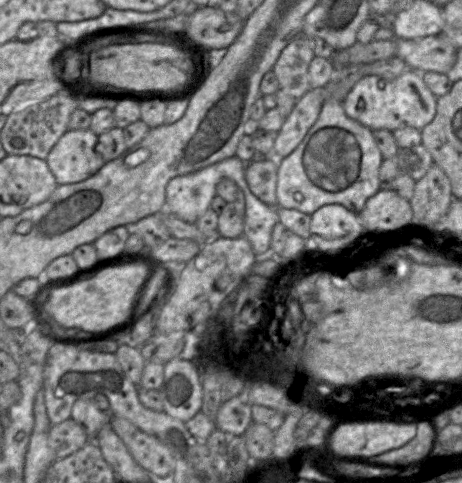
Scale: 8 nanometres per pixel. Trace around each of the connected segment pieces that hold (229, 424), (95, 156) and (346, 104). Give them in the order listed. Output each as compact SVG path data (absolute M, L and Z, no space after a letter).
M235 396L219 408L216 429L228 436L244 435L252 423L251 406L242 396Z
M69 129L60 137L45 159L58 185L84 181L104 166L97 142L90 129Z
M407 69L399 76L385 79L377 75L362 77L342 102L345 113L372 130L394 131L403 127L422 129L436 115L437 97L424 83L422 74Z

